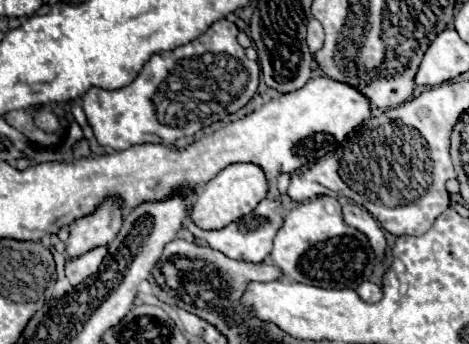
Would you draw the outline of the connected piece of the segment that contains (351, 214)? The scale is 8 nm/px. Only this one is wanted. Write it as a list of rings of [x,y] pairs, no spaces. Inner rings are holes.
[[[346,203],[342,207],[342,211],[344,211],[346,223],[350,227],[356,227],[358,231],[362,231],[368,237],[368,241],[376,253],[376,261],[382,261],[384,253],[386,253],[386,237],[384,237],[382,227],[378,225],[378,221],[374,221],[374,217],[356,203]]]

